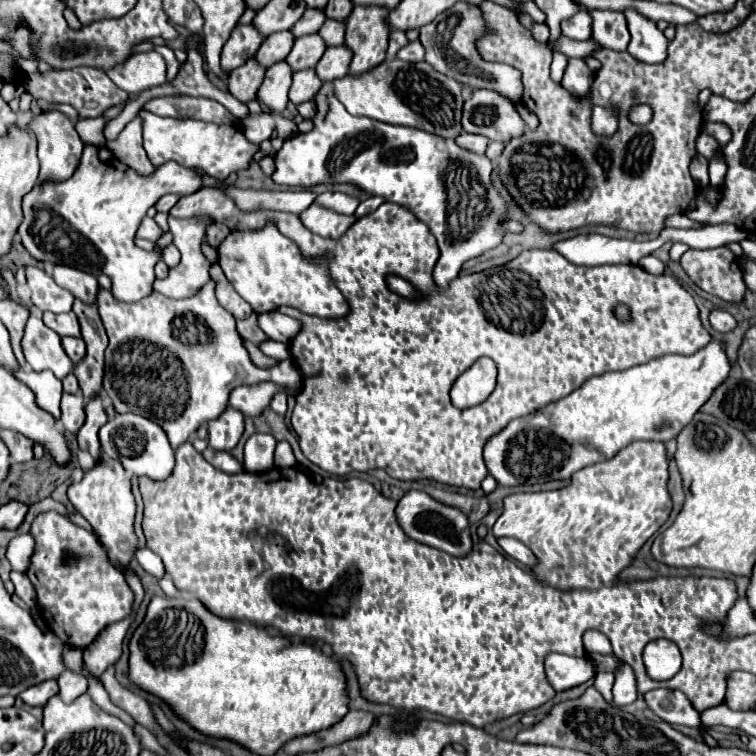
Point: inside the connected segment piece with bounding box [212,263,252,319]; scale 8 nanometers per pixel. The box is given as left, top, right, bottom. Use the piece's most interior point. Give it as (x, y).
(229, 299)

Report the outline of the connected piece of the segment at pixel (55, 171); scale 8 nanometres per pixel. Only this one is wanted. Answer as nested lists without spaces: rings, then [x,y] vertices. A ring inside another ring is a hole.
[[[46,111],[46,113],[38,115],[28,127],[38,137],[38,159],[40,159],[38,181],[48,183],[48,179],[56,179],[56,183],[60,183],[64,179],[70,179],[72,173],[76,171],[78,163],[80,163],[80,155],[82,155],[82,149],[84,149],[84,143],[78,137],[70,119],[60,111]]]

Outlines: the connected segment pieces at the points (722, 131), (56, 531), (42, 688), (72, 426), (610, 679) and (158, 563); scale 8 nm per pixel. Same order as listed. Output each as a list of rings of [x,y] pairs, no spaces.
[[[704,123],[704,127],[706,127],[706,131],[708,131],[710,135],[714,135],[714,137],[718,139],[718,143],[720,143],[722,147],[732,139],[732,131],[730,131],[730,127],[724,125],[724,123]]]
[[[48,511],[34,519],[30,533],[36,539],[36,549],[26,575],[36,589],[38,609],[46,625],[66,645],[84,649],[110,623],[130,617],[134,593],[124,575],[108,563],[102,545],[90,531],[70,523],[68,517],[56,511]]]
[[[44,681],[40,685],[34,685],[30,689],[24,691],[24,695],[20,695],[20,699],[26,703],[26,705],[32,705],[32,707],[44,707],[44,703],[48,703],[48,699],[52,695],[56,695],[60,689],[58,689],[58,683],[56,681]]]
[[[64,393],[60,409],[62,409],[60,421],[64,423],[66,431],[76,435],[78,429],[84,425],[84,399],[72,393]]]
[[[606,671],[596,673],[594,685],[600,689],[604,699],[608,699],[608,703],[612,703],[612,683],[614,683],[614,673],[606,673]]]
[[[138,549],[138,551],[136,551],[136,559],[138,559],[138,563],[140,563],[150,575],[154,575],[154,577],[158,577],[158,579],[166,575],[166,569],[164,569],[162,559],[160,559],[156,553],[152,553],[150,549]]]

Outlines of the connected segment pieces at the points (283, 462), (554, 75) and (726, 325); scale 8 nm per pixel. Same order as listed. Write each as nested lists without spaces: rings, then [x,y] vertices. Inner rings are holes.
[[[280,441],[276,444],[274,452],[274,463],[278,467],[294,467],[296,459],[292,453],[292,447],[287,441]]]
[[[553,51],[553,60],[551,63],[551,78],[556,81],[556,83],[560,83],[560,79],[564,74],[564,69],[566,69],[566,65],[568,65],[568,57],[561,52]]]
[[[712,309],[710,311],[710,325],[718,333],[728,333],[728,331],[732,331],[736,327],[736,319],[724,309]]]

